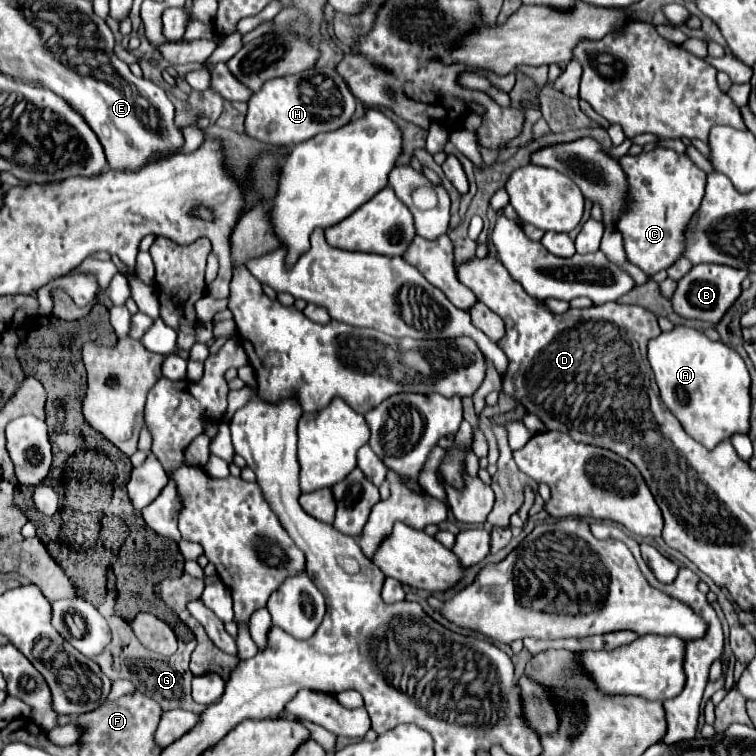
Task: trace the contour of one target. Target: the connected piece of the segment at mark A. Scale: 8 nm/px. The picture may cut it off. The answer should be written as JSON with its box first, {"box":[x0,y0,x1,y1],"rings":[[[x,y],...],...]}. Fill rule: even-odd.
{"box":[648,326,750,450],"rings":[[[676,326],[648,342],[648,360],[664,406],[704,448],[714,450],[734,434],[750,432],[750,376],[736,350],[722,342],[712,342],[706,334],[694,328]]]}

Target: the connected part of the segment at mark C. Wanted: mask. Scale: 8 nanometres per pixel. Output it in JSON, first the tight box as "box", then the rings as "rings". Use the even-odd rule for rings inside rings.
{"box":[616,148,706,276],"rings":[[[656,148],[638,156],[626,154],[618,162],[628,180],[628,208],[620,214],[616,230],[624,238],[626,260],[644,270],[648,276],[654,276],[684,256],[684,234],[704,198],[706,174],[686,154],[676,154],[668,148]]]}

